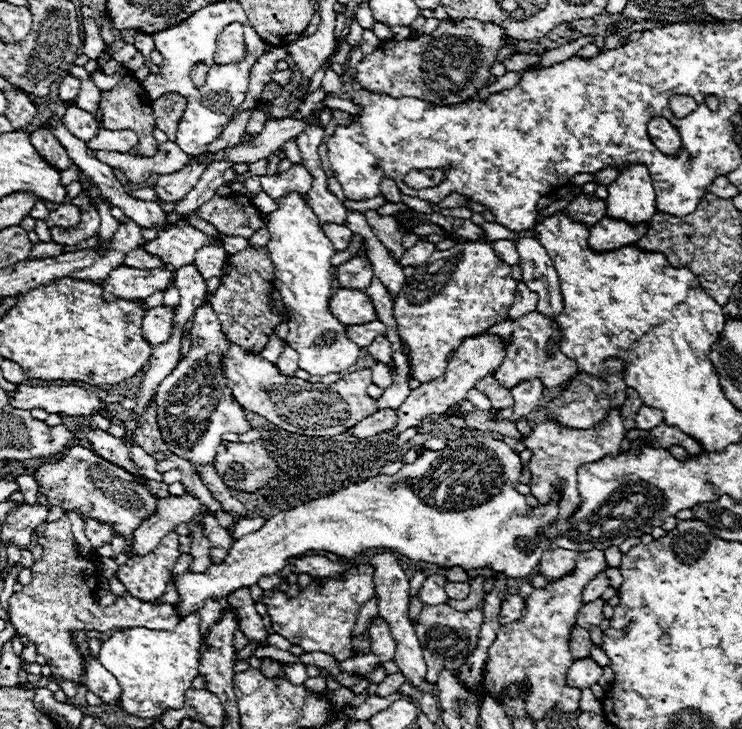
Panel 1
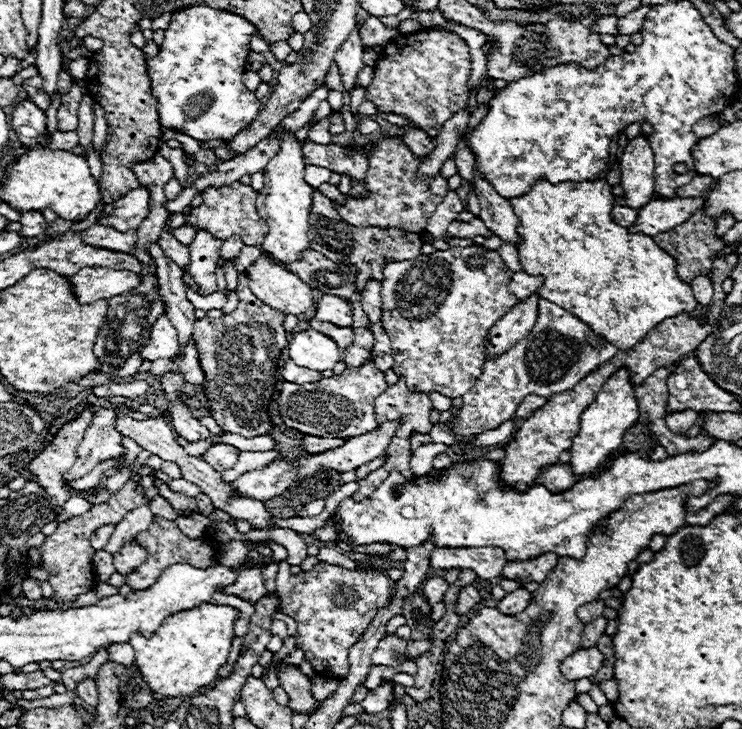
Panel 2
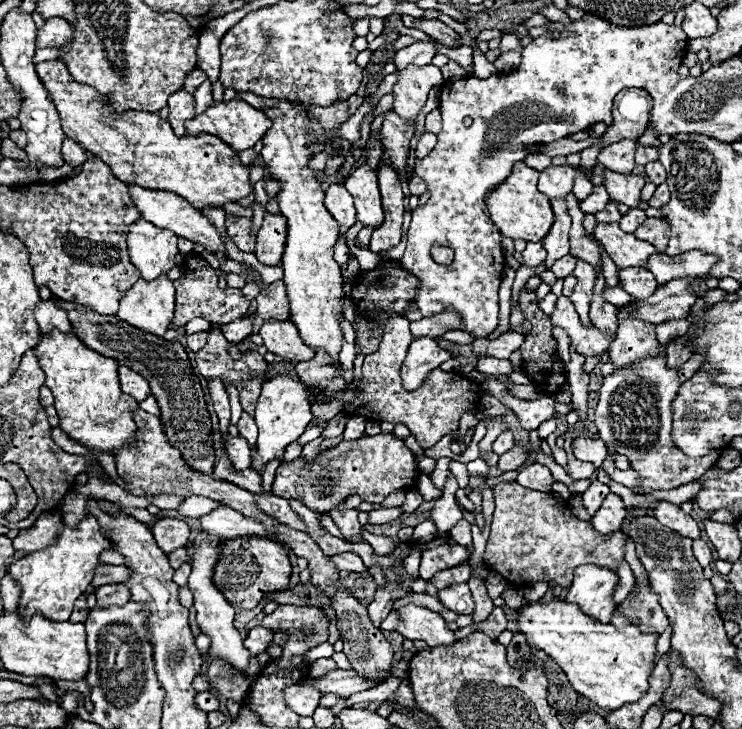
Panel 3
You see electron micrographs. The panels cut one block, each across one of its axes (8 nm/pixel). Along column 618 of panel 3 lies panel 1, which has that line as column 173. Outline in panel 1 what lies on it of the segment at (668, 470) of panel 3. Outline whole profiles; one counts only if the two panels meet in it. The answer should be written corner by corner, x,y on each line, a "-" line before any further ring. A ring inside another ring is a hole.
202,304
196,310
194,324
190,328
190,350
180,358
170,376
164,378
156,392
158,428
172,454
188,460
194,468
210,464
216,458
216,450
222,444
222,434
244,434
250,430
250,422
244,408
234,400
228,380
224,376
222,356
230,346
230,340
222,332
222,324
210,304
-
182,408
182,410
170,410

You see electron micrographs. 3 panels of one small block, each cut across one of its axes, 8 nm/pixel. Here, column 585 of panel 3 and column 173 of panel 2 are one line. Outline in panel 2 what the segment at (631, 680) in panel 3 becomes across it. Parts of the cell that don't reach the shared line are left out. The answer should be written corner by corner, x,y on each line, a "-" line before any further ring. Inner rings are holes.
206,602
170,614
150,638
132,636
130,644
136,652
136,664
148,686
162,696
184,696
194,694
200,686
212,684
218,678
218,670
228,664
238,616
240,612
236,608

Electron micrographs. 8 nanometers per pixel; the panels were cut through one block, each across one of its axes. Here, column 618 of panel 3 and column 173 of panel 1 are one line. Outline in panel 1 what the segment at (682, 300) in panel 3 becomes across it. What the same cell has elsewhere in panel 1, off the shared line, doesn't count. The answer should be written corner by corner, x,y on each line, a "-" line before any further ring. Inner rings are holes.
156,306
150,308
142,320
142,336
152,344
162,344
168,342
170,328
172,328
172,318
174,312
168,306

